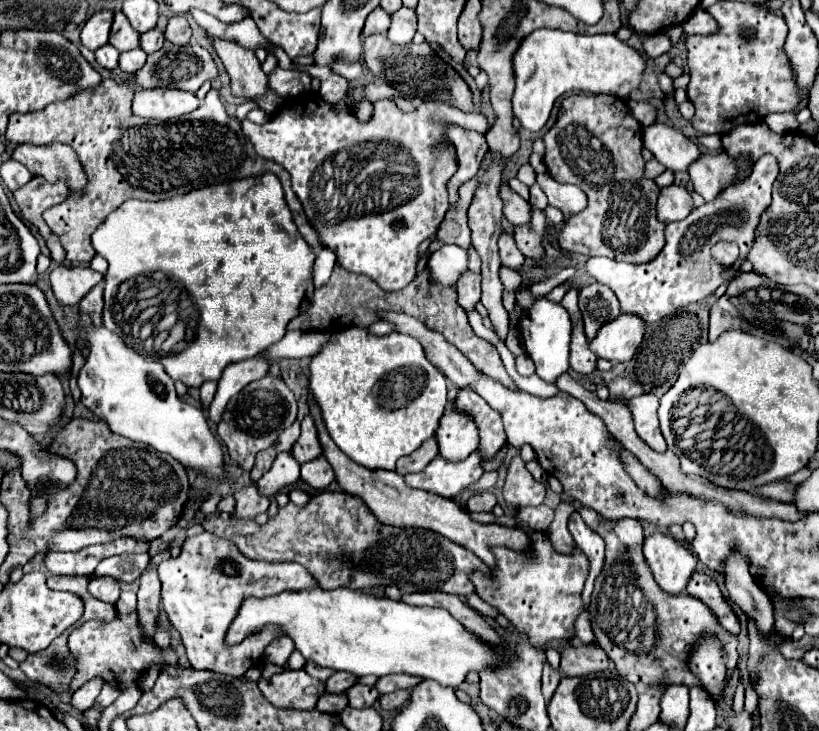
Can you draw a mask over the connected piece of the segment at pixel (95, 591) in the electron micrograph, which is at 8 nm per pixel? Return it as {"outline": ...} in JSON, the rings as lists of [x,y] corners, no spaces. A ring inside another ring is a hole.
{"outline":[[[102,576],[102,578],[94,578],[88,586],[88,590],[92,592],[92,596],[96,596],[98,600],[116,604],[120,598],[120,582],[110,578],[110,576]]]}

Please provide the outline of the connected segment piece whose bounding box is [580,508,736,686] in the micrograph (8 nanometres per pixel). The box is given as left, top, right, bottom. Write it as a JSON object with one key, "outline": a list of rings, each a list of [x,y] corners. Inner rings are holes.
{"outline":[[[580,510],[584,522],[598,532],[606,542],[606,566],[598,576],[592,592],[590,604],[590,622],[594,636],[602,650],[616,664],[616,672],[638,686],[652,684],[686,684],[698,686],[700,682],[692,672],[686,670],[684,662],[694,646],[700,640],[702,632],[714,634],[728,656],[728,674],[736,666],[736,638],[726,634],[718,624],[712,612],[690,594],[668,594],[652,582],[648,574],[648,564],[642,556],[644,528],[636,518],[606,520],[594,510]]]}

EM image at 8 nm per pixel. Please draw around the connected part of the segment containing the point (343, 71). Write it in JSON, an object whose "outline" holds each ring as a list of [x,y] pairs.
{"outline":[[[336,62],[336,64],[332,64],[329,68],[332,72],[336,72],[341,76],[344,76],[344,78],[349,81],[354,81],[360,78],[363,74],[363,68],[359,63],[346,64],[343,62]]]}

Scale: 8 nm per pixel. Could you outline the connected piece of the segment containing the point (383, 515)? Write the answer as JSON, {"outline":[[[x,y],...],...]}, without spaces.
{"outline":[[[312,392],[308,394],[308,408],[310,408],[310,414],[312,414],[312,418],[316,422],[316,428],[318,428],[318,438],[320,438],[320,444],[324,448],[324,458],[330,462],[330,466],[336,474],[336,482],[348,494],[360,496],[368,504],[368,508],[384,524],[416,526],[416,528],[438,532],[438,534],[446,536],[448,540],[452,540],[452,542],[468,548],[470,552],[474,552],[490,568],[496,568],[496,556],[492,552],[496,546],[504,546],[504,548],[510,548],[514,552],[528,552],[528,544],[532,544],[532,540],[520,528],[508,528],[508,526],[502,526],[502,524],[478,524],[470,518],[468,510],[458,506],[454,500],[448,500],[440,494],[408,488],[404,478],[394,470],[370,470],[370,468],[364,468],[364,466],[348,460],[348,456],[344,456],[344,452],[340,452],[340,448],[336,448],[334,440],[326,432],[324,420],[320,416],[320,408],[318,408]]]}

